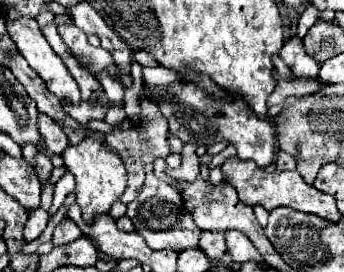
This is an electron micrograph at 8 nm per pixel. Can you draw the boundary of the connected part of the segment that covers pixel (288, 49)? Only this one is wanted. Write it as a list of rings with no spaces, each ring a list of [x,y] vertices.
[[[290,37],[280,49],[282,61],[290,67],[290,71],[298,77],[316,77],[320,65],[304,51],[300,37]]]

